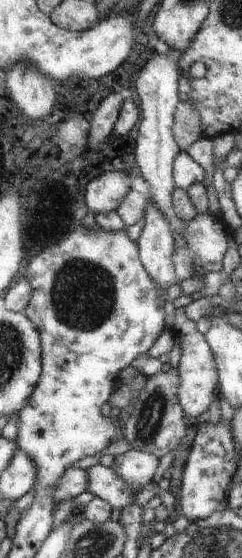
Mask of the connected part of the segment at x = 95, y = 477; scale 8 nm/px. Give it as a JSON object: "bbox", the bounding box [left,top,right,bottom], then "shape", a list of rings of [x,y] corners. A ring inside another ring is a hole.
{"bbox":[87,464,138,512],"shape":[[[98,464],[87,469],[87,474],[90,476],[88,491],[96,497],[102,497],[113,508],[119,508],[122,512],[129,504],[134,503],[134,494],[138,491],[129,487],[114,469]]]}

